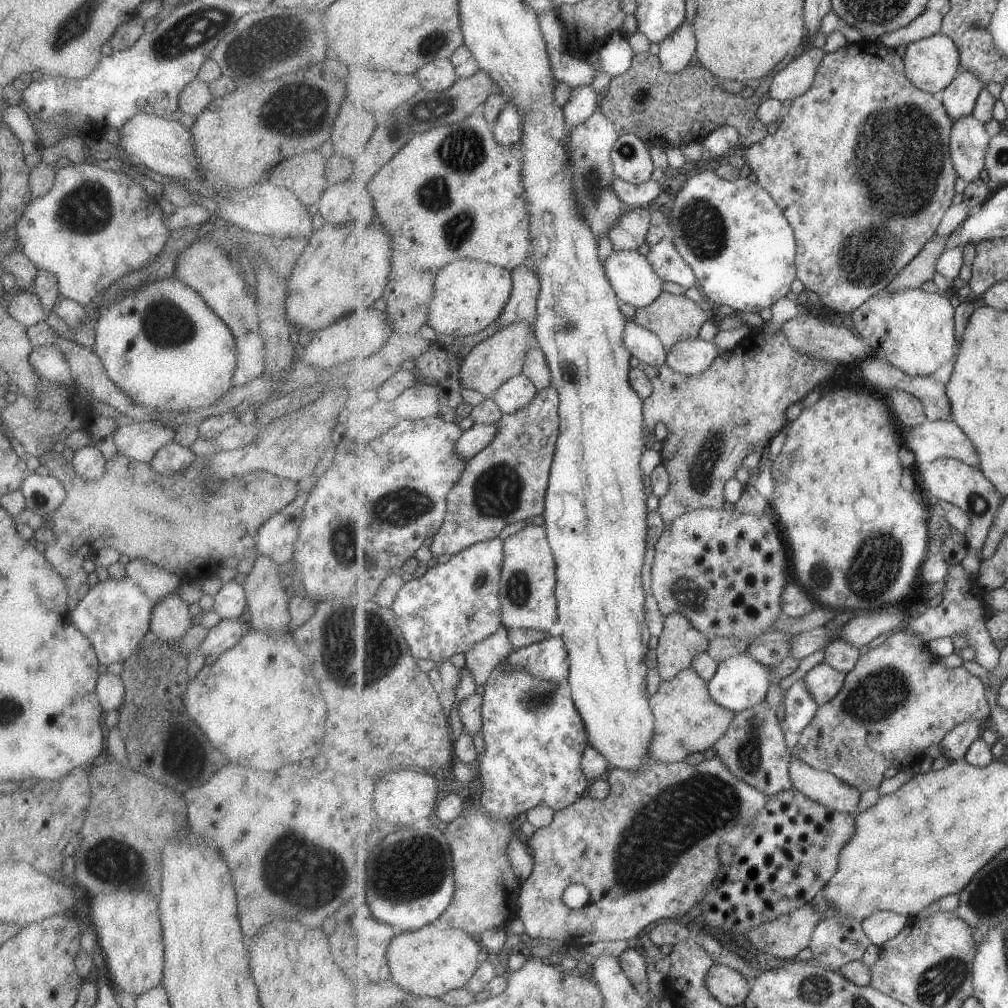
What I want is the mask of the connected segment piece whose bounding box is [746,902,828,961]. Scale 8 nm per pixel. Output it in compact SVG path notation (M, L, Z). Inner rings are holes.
M809 902L809 905L799 908L796 912L780 915L772 922L767 922L759 927L753 928L746 934L751 945L753 945L757 951L771 954L777 959L784 959L786 961L797 959L798 955L805 948L811 946L815 928L817 928L821 920L828 915L828 913L824 912L820 914L819 912L815 912L815 908L810 905L811 903L813 902Z

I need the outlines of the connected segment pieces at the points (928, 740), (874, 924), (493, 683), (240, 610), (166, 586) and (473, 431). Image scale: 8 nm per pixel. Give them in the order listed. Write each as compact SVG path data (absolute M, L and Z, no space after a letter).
M908 630L893 632L884 643L861 656L857 666L847 674L846 683L843 685L842 691L839 692L831 702L827 702L827 704L823 704L823 706L818 706L815 718L813 718L811 724L801 732L800 739L794 746L795 756L797 756L797 758L805 760L809 766L813 766L813 768L819 769L820 771L833 773L841 780L847 782L847 784L851 784L851 786L855 786L857 790L861 790L861 792L878 790L879 786L881 786L881 782L885 780L885 770L888 768L897 768L898 770L909 769L925 756L925 752L929 750L929 746L940 744L941 740L947 736L947 733L951 732L953 728L959 726L962 722L966 720L979 720L979 722L984 722L991 716L991 706L989 706L989 700L987 700L985 682L983 682L979 676L971 674L967 668L961 668L957 663L953 668L947 668L940 659L929 652L929 648L927 648L926 643L923 643L923 640L919 640L917 636L911 635L911 632Z
M879 910L862 922L867 936L874 945L881 948L885 942L899 936L911 922L911 918L893 910Z
M503 659L483 688L482 736L485 748L477 770L482 776L481 804L489 816L495 820L522 821L525 814L536 806L549 806L559 811L588 793L591 781L581 768L581 760L590 747L589 732L567 685L541 680Z
M229 580L214 595L213 610L221 619L243 618L246 611L246 596L241 584L235 580Z
M145 558L124 561L125 574L119 580L107 578L92 586L70 612L71 622L93 646L99 664L122 663L137 650L148 631L151 610L182 584L179 576L151 564Z
M499 422L495 424L474 423L469 427L457 443L457 454L465 460L471 460L476 454L487 448L496 438L499 432Z

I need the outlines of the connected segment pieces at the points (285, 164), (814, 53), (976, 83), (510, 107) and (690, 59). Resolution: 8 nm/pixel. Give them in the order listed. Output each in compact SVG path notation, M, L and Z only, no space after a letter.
M305 151L281 160L265 174L267 182L289 190L304 206L317 202L327 187L325 160L317 154Z
M809 47L797 59L793 59L783 70L773 78L768 90L770 99L793 101L800 98L813 86L819 65L827 52L824 47Z
M969 70L961 71L957 78L941 92L940 97L954 122L974 114L977 99L985 84Z
M515 101L507 102L501 112L497 123L494 125L494 134L504 146L521 141L525 135L526 115Z
M686 21L678 32L660 44L658 58L662 68L669 74L680 74L697 60L698 41L693 23Z

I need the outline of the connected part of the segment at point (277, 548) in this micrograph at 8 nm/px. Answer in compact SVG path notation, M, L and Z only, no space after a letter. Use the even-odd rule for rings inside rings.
M298 492L289 504L261 524L255 534L259 555L271 558L275 564L290 563L307 496L307 493Z

